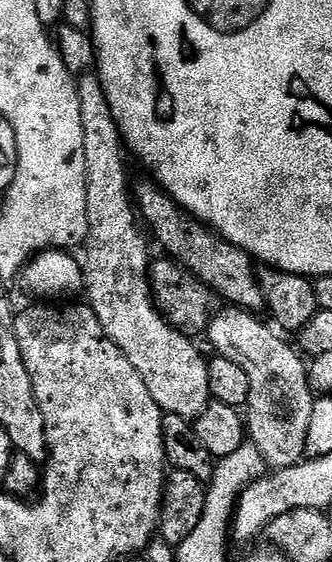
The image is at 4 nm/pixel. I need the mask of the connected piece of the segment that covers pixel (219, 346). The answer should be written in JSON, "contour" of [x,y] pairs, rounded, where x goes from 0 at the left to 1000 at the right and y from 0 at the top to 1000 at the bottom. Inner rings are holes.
{"contour":[[[702,544],[678,552],[684,555],[660,553],[636,568],[627,600],[654,632],[714,644],[747,664],[759,701],[741,717],[735,746],[750,788],[816,835],[892,829],[922,811],[928,758],[940,753],[940,722],[952,710],[949,699],[934,696],[925,642],[883,617],[873,621],[810,575],[786,577],[774,560]]]}

